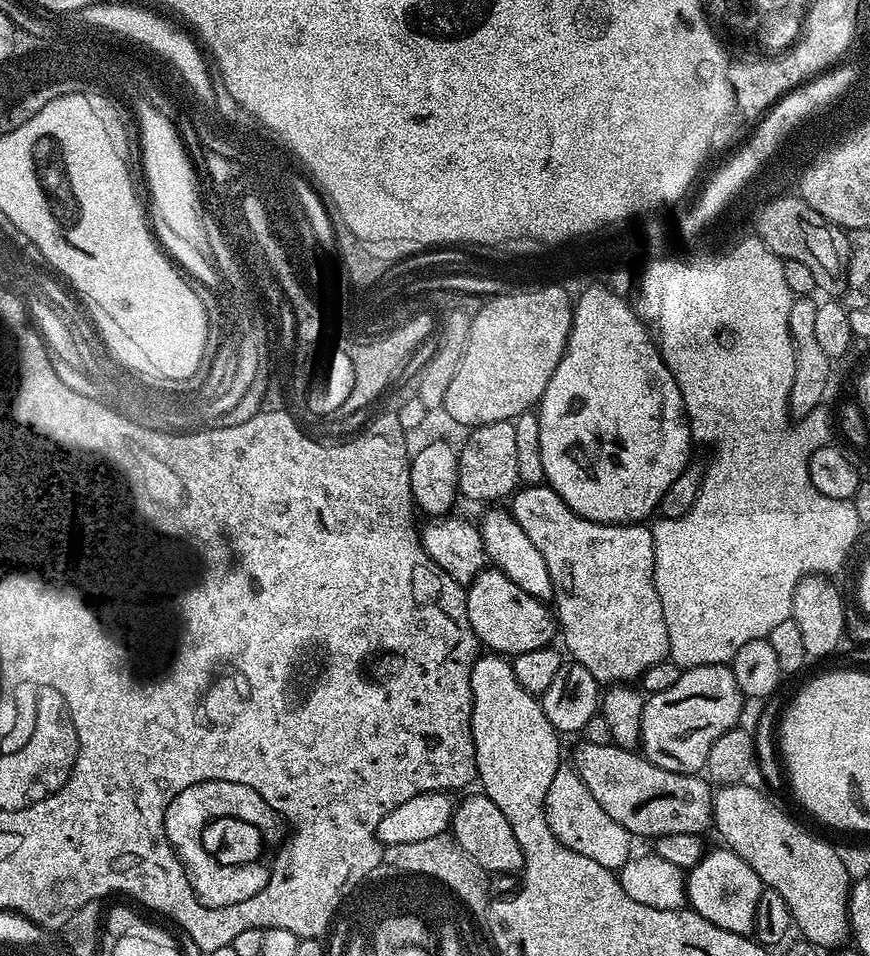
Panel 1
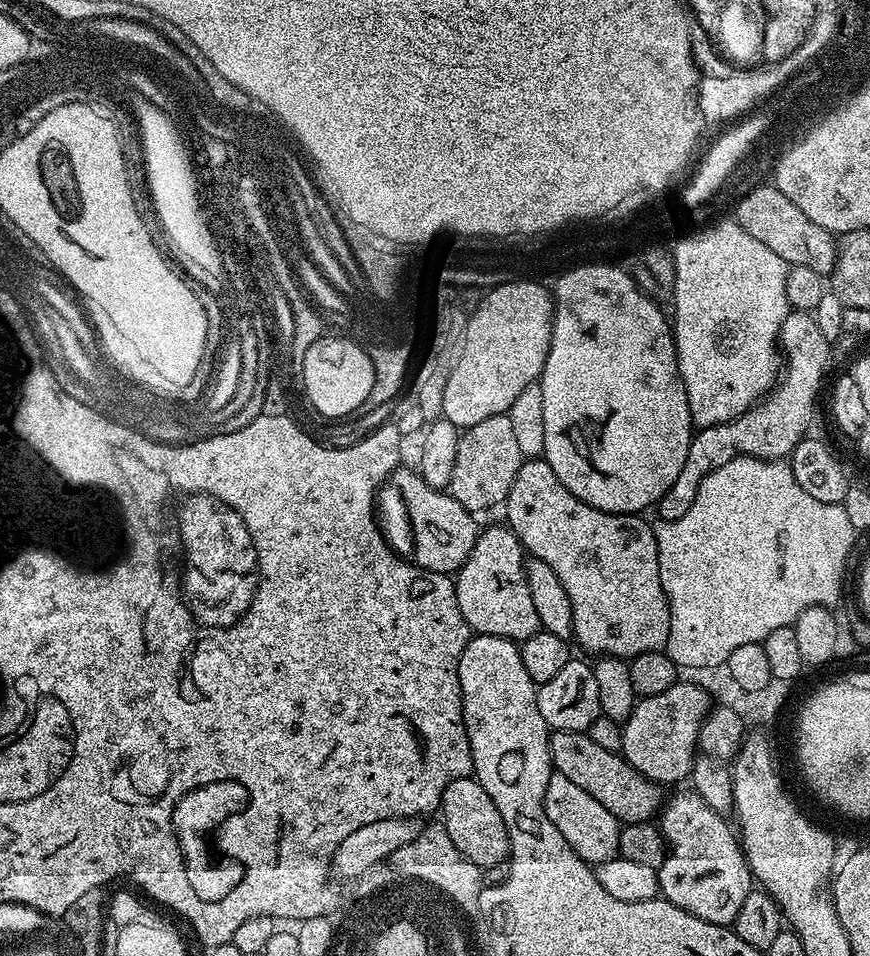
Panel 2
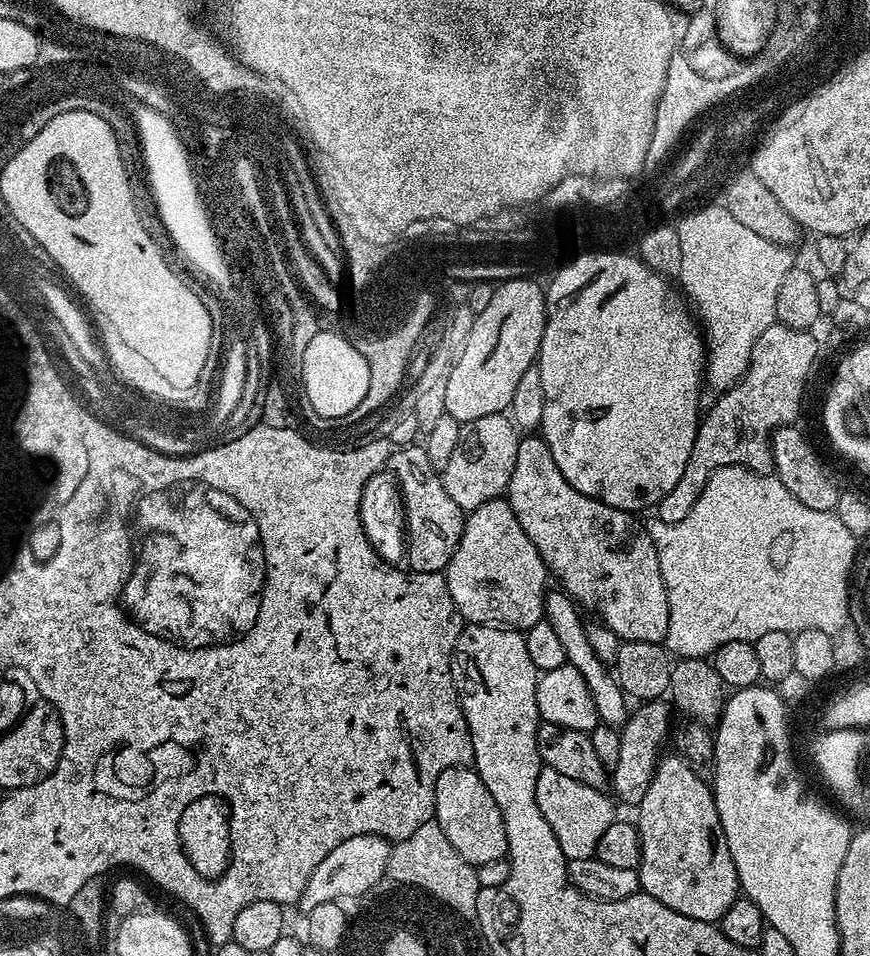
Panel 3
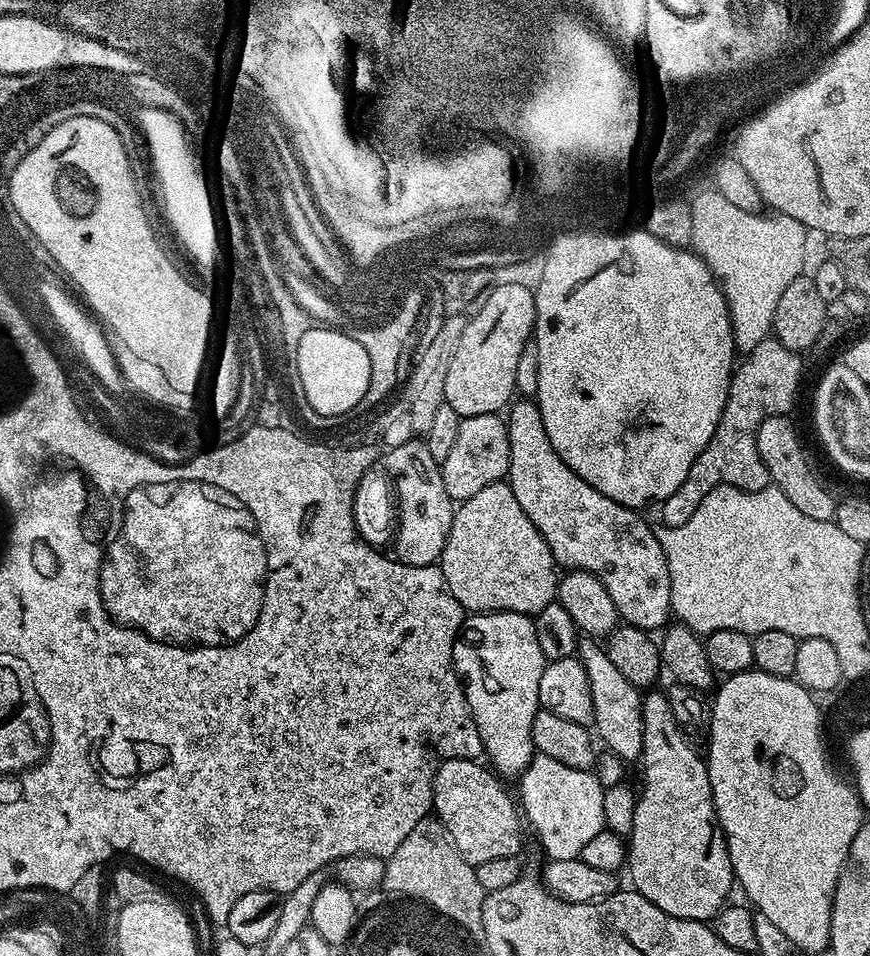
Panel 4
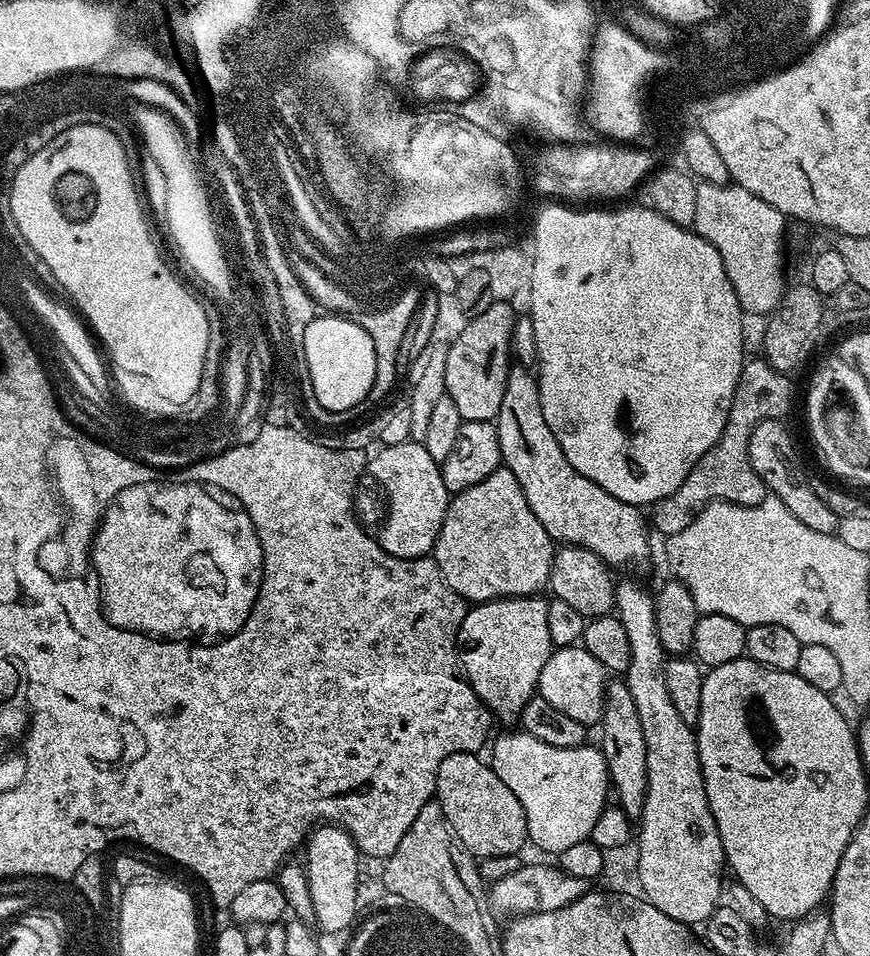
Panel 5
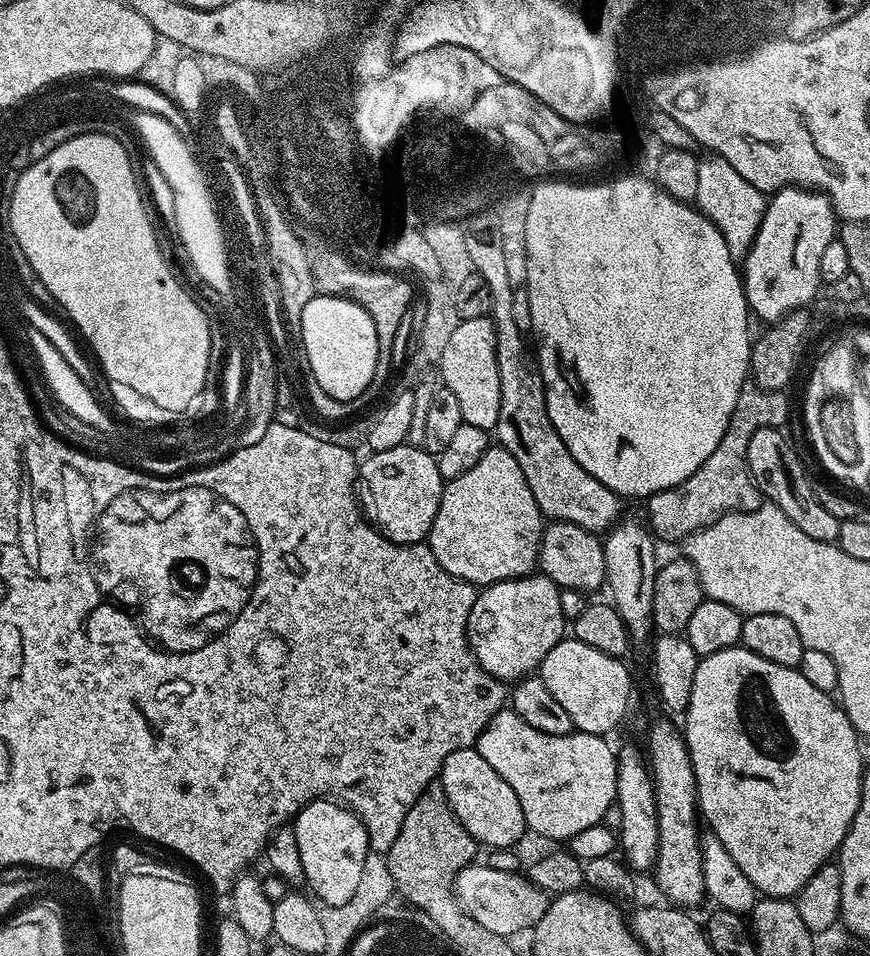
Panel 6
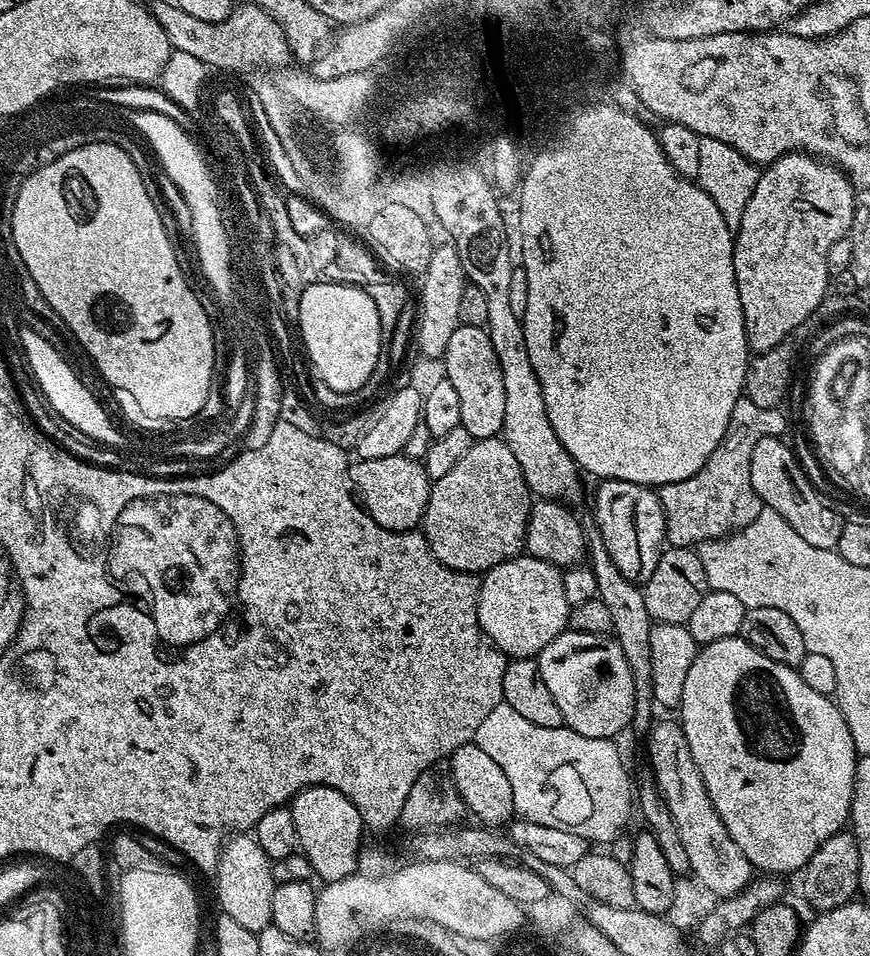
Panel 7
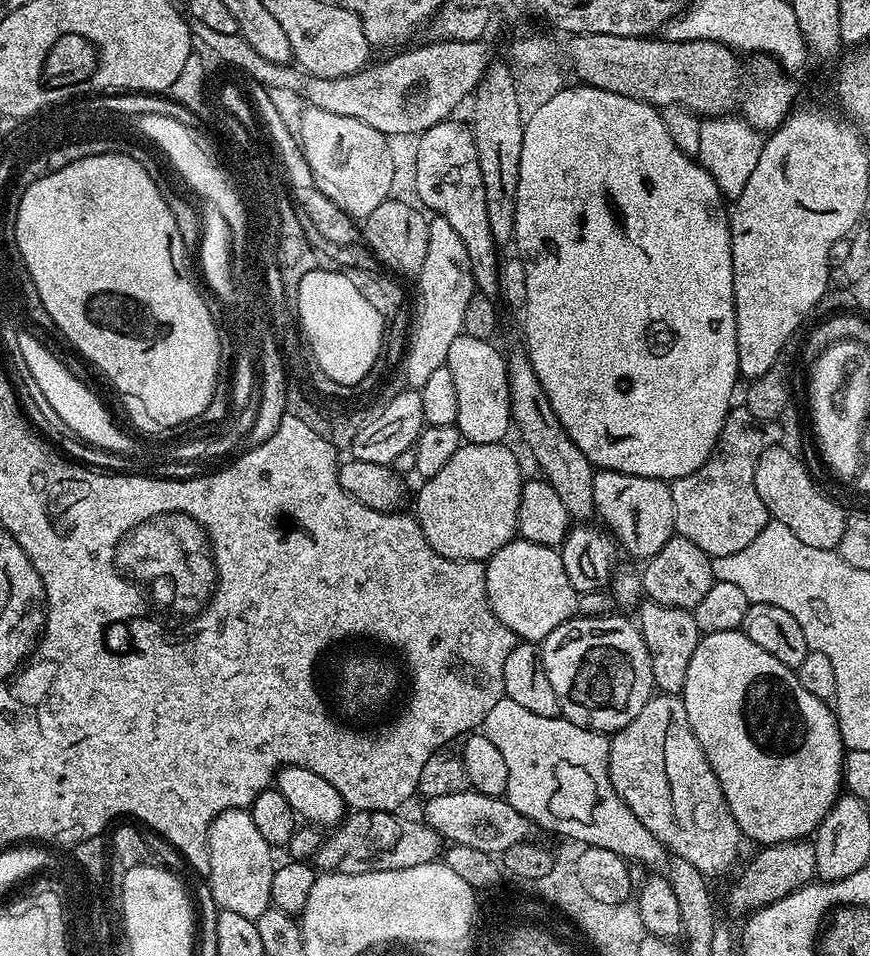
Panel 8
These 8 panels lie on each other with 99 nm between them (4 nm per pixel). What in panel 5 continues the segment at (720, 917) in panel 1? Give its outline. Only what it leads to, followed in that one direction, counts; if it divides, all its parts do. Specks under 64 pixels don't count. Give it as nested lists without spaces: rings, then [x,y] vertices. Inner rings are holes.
[[[620,580],[616,585],[615,616],[626,630],[630,641],[630,666],[622,679],[634,697],[638,719],[642,721],[642,734],[646,734],[646,798],[642,814],[638,817],[638,877],[642,880],[643,899],[649,900],[655,908],[662,910],[672,920],[689,926],[703,925],[722,904],[722,889],[725,887],[726,861],[722,838],[706,798],[706,786],[702,778],[700,755],[696,749],[696,734],[693,725],[682,722],[682,714],[674,707],[670,690],[666,690],[666,653],[662,642],[658,642],[658,626],[654,622],[653,593],[647,592],[636,580]]]

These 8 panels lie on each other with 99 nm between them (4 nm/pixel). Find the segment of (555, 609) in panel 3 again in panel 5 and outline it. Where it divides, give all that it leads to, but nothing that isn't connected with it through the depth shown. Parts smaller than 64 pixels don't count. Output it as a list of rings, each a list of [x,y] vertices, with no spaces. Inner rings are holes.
[[[612,678],[604,689],[604,709],[600,715],[598,731],[604,735],[604,741],[598,744],[604,754],[608,767],[608,779],[611,791],[617,796],[618,807],[629,818],[638,818],[646,798],[648,775],[646,774],[646,734],[642,734],[642,721],[638,719],[638,710],[634,707],[628,685],[623,679]]]

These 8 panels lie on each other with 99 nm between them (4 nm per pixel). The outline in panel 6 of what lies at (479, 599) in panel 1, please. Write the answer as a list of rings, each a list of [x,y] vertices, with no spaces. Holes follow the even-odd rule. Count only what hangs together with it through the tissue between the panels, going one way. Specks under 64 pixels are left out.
[[[489,446],[486,454],[482,454],[482,458],[466,470],[466,474],[458,474],[458,478],[445,483],[442,502],[438,506],[438,514],[434,514],[434,526],[430,526],[426,543],[442,570],[459,580],[487,586],[531,576],[537,571],[540,535],[544,533],[545,523],[545,517],[540,514],[538,502],[534,502],[534,494],[530,494],[530,486],[526,486],[526,478],[514,454],[499,446]]]

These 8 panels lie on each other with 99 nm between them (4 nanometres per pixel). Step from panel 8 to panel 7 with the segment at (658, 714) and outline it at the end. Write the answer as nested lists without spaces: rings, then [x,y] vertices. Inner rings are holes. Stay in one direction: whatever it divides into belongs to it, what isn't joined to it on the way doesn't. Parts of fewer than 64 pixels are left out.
[[[657,719],[646,740],[648,760],[652,763],[651,779],[663,794],[670,814],[674,814],[678,834],[682,834],[682,846],[686,846],[690,858],[691,875],[720,898],[738,894],[754,879],[753,866],[746,854],[738,850],[738,842],[730,838],[726,826],[722,826],[722,818],[718,818],[718,810],[714,810],[714,802],[706,794],[706,782],[702,782],[702,774],[698,774],[698,766],[690,758],[690,746],[686,746],[679,723],[675,719]]]

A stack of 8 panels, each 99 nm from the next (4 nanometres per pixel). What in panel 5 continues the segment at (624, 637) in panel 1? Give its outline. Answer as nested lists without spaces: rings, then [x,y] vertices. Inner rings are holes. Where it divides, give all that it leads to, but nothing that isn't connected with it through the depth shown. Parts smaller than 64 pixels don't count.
[[[516,362],[508,369],[506,390],[502,394],[502,406],[495,418],[498,446],[503,467],[518,478],[518,486],[522,486],[522,494],[526,494],[526,502],[530,502],[530,510],[534,510],[534,518],[542,522],[542,530],[550,534],[554,542],[561,545],[573,544],[586,550],[594,550],[598,558],[602,558],[613,569],[619,570],[627,564],[640,564],[648,556],[649,525],[639,507],[630,502],[622,502],[622,498],[614,498],[614,494],[606,494],[598,482],[590,482],[570,462],[566,462],[566,454],[562,454],[562,446],[558,446],[558,438],[554,438],[554,430],[546,426],[546,414],[542,414],[542,398],[540,397],[540,382],[532,376],[525,365]]]

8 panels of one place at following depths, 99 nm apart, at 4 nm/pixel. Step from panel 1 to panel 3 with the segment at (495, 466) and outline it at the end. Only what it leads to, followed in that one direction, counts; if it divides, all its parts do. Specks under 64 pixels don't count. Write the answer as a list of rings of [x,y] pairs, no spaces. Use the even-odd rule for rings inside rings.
[[[486,414],[486,418],[474,418],[461,424],[450,462],[442,469],[442,479],[446,494],[450,494],[465,513],[473,512],[491,500],[499,500],[507,493],[514,462],[518,462],[520,438],[516,425],[504,414]]]

